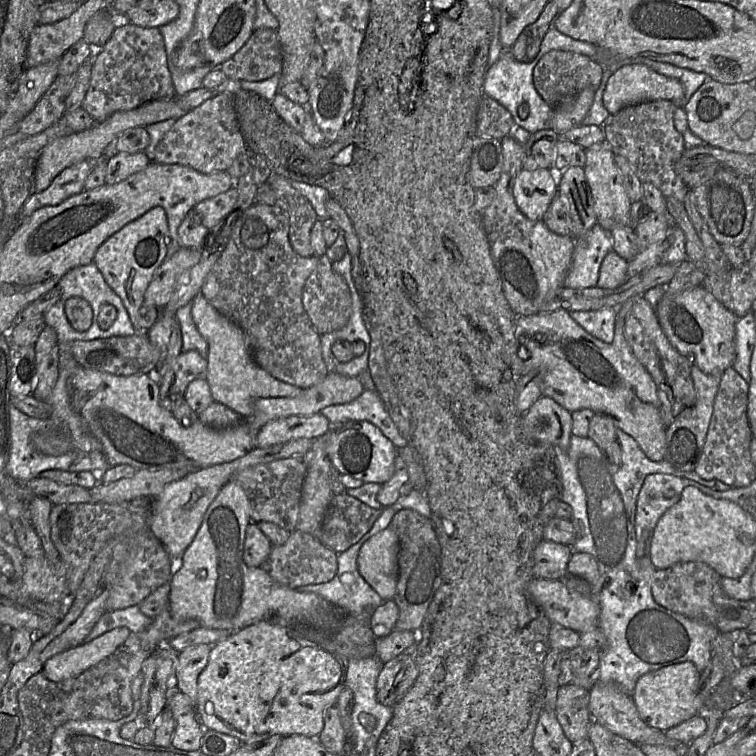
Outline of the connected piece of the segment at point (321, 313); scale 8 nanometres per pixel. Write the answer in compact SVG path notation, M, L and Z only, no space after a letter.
M325 254L310 274L303 288L303 306L315 328L320 334L331 333L346 326L352 313L352 298L345 280L335 273L332 262Z

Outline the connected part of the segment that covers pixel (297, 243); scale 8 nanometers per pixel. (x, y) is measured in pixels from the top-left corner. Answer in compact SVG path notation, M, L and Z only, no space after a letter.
M272 173L258 186L255 202L278 206L284 210L289 217L292 248L303 257L314 255L311 229L318 217L309 200L292 186L291 180Z

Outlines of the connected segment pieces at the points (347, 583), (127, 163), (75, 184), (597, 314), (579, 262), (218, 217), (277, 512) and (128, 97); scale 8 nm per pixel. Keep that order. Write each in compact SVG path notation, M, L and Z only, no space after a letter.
M392 506L382 509L380 516L377 518L372 528L354 545L337 556L337 572L333 579L328 582L318 584L308 584L296 588L300 592L312 592L326 599L333 605L339 606L346 610L357 620L366 620L370 622L374 610L384 601L371 585L361 576L357 567L357 557L361 546L373 535L386 529L395 514Z
M146 152L114 153L107 158L105 184L116 184L145 169L151 159Z
M85 159L73 164L62 170L47 189L33 192L21 209L20 223L37 209L60 204L70 196L85 190L85 180L93 169L95 161L96 159Z
M606 306L597 310L576 310L570 311L569 315L593 337L605 343L613 341L617 308Z
M596 224L587 234L573 239L574 252L563 286L573 289L597 287L601 263L613 250L612 233Z
M233 185L226 192L199 202L195 210L200 215L200 222L209 230L213 229L233 209L237 198L238 190Z
M293 456L244 469L233 476L245 491L250 503L251 521L268 521L292 532L297 524L301 492L306 474L304 456Z
M119 21L109 40L101 48L95 49L90 84L82 107L95 123L100 123L115 112L132 110L154 100L173 99L175 95L164 39L159 27L140 27Z

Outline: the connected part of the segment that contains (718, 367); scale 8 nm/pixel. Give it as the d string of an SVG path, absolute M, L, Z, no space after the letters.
M702 286L677 294L662 294L654 307L658 322L670 343L690 357L702 372L724 372L735 359L735 325L738 317Z

